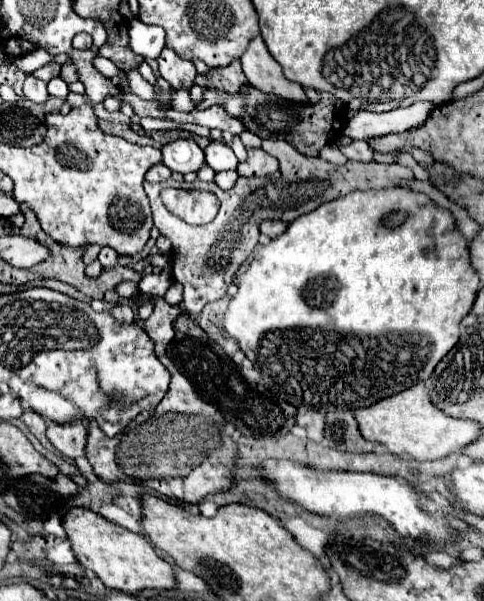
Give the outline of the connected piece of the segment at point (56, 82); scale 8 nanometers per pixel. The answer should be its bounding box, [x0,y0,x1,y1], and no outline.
[48,76,68,98]

